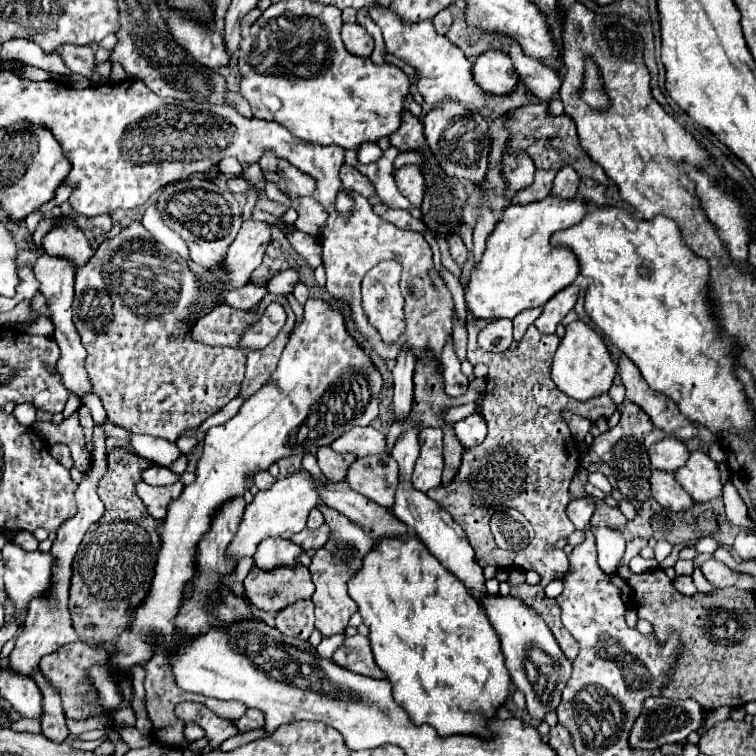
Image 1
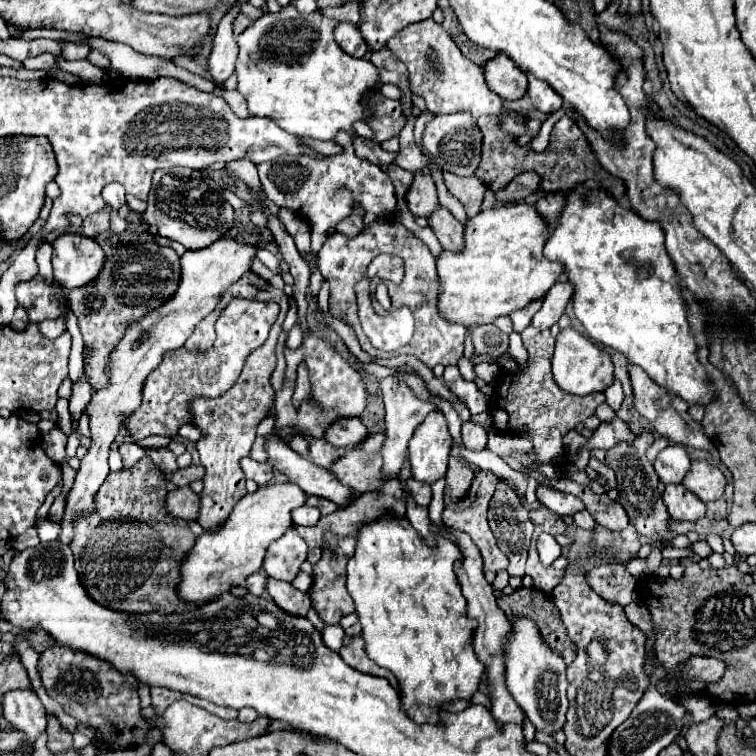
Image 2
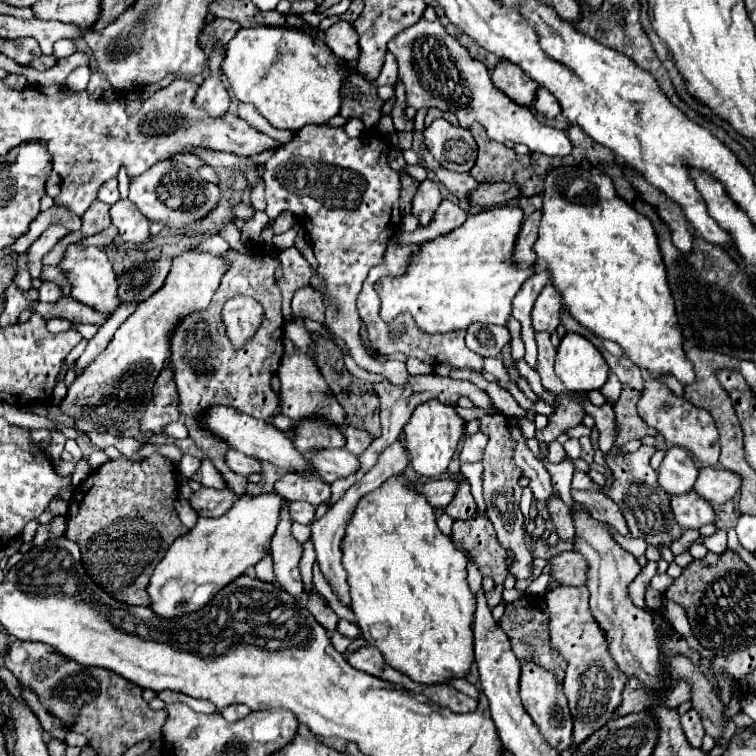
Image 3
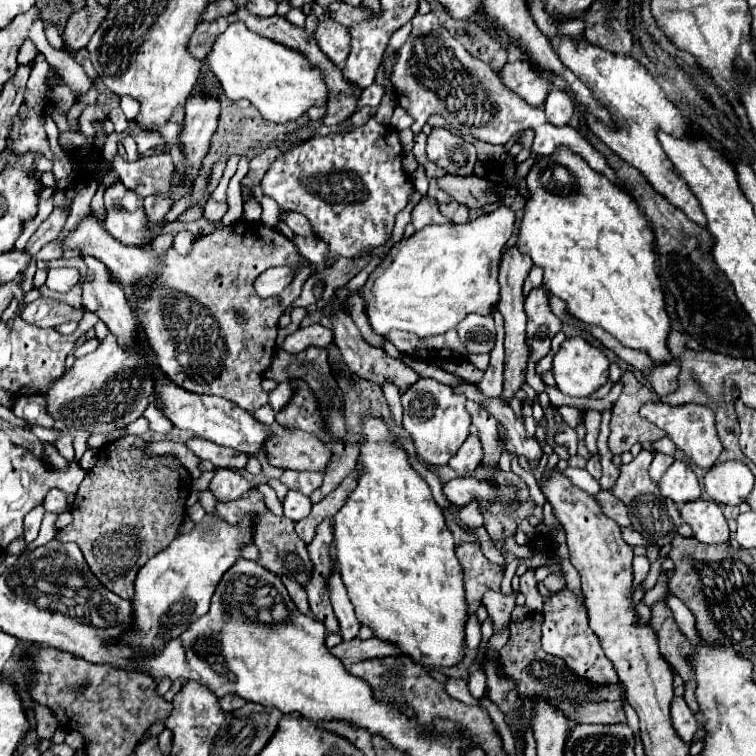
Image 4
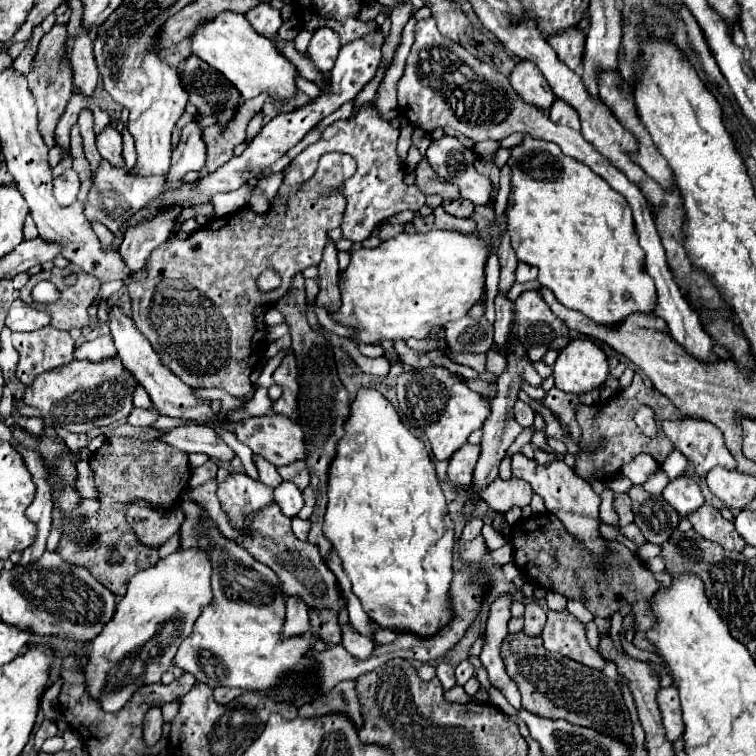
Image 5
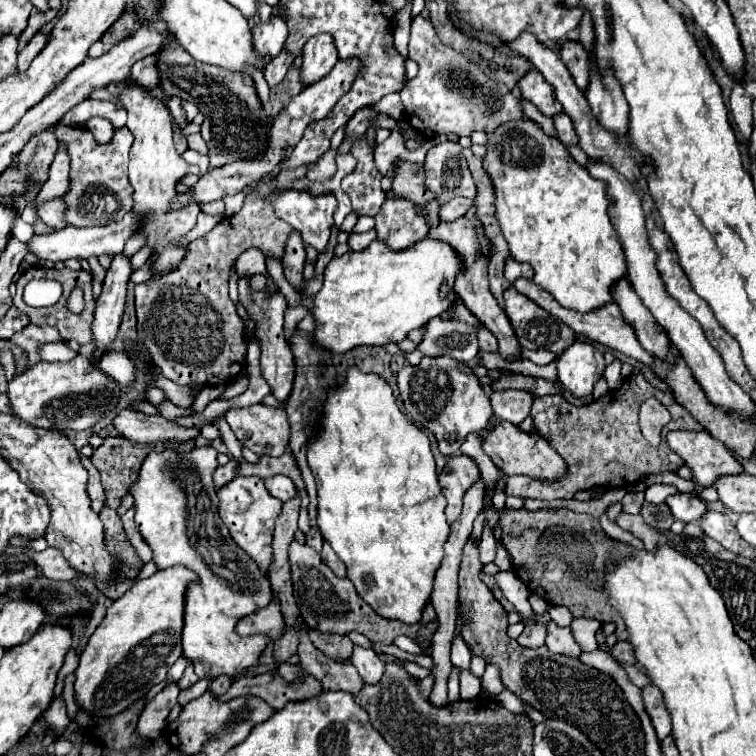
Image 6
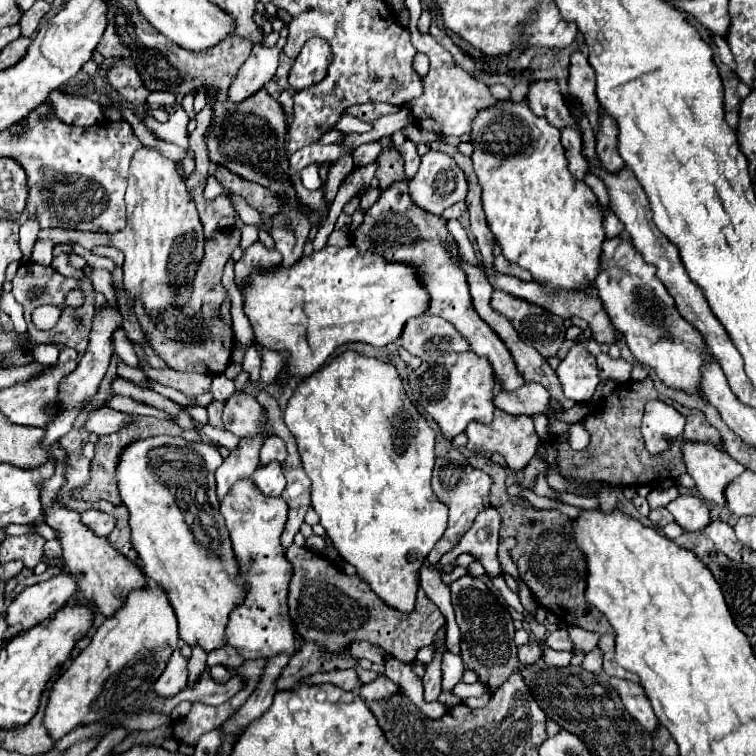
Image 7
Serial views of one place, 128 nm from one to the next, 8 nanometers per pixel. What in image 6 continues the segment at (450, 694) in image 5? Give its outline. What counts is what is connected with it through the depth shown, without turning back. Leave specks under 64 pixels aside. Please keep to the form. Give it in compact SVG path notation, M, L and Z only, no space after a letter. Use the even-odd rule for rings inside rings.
M478 480L464 496L464 508L460 514L460 520L456 520L456 524L450 526L450 536L444 544L444 558L442 564L436 572L436 580L434 580L434 590L432 590L432 604L438 616L438 628L434 632L432 638L432 648L430 648L430 658L434 662L432 674L434 674L434 686L430 692L430 702L434 706L444 706L446 704L446 680L452 672L452 662L450 662L450 642L454 638L454 630L456 630L456 612L458 612L458 568L460 568L460 560L462 560L462 550L464 544L468 542L470 534L472 534L472 522L476 520L476 516L482 510L482 498L484 498L484 482Z

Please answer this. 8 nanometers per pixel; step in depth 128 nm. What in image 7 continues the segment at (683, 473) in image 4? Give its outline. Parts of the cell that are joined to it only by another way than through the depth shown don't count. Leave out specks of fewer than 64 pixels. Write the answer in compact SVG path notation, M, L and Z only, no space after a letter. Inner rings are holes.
M684 494L678 496L672 504L668 504L670 514L674 516L674 520L686 530L686 532L698 532L704 530L712 520L710 520L710 512L708 506L704 504L702 498L692 496L692 494Z

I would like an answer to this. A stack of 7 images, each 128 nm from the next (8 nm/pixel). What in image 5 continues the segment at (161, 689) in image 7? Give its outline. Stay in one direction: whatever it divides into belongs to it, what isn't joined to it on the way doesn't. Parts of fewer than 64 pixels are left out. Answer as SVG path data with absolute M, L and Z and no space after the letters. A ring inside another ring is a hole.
M152 706L146 716L144 716L144 740L148 742L148 746L156 744L162 736L162 726L164 726L164 718L162 718L162 708L160 706Z

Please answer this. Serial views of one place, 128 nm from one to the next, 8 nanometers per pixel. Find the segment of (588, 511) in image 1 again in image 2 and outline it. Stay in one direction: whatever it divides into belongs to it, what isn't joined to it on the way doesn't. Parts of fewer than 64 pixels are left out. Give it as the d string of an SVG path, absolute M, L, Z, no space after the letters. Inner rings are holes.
M538 484L536 494L538 494L538 500L546 508L554 510L556 514L572 516L574 512L584 508L584 504L580 504L580 500L576 500L572 494L564 494L564 492L560 492L560 490L556 490L556 488L548 486L548 484Z

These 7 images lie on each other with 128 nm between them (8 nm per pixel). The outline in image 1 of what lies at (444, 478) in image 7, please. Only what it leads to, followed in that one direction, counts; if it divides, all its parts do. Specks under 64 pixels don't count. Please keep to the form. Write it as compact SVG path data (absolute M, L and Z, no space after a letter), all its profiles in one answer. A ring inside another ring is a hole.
M472 414L464 420L460 420L456 426L454 426L454 432L458 436L458 440L462 442L464 448L472 448L472 446L478 446L484 442L486 438L486 424L484 424L484 418L480 414Z

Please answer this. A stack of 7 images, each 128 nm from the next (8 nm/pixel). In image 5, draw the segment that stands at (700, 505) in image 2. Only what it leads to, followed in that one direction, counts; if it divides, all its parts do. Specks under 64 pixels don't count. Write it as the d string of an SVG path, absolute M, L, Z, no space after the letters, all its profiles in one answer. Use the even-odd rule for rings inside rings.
M708 504L700 506L696 512L692 512L688 516L688 520L692 522L692 528L700 536L706 536L706 540L718 542L726 550L742 552L746 548L746 542L744 542L744 538L740 538L734 524L730 520L726 520L714 506L708 506Z

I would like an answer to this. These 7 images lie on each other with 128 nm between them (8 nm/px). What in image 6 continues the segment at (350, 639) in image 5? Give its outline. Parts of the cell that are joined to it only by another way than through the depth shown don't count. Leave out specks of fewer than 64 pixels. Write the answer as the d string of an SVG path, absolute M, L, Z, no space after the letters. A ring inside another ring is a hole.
M354 646L354 654L350 662L360 672L360 678L364 680L364 684L378 684L380 678L384 676L384 662L372 648Z

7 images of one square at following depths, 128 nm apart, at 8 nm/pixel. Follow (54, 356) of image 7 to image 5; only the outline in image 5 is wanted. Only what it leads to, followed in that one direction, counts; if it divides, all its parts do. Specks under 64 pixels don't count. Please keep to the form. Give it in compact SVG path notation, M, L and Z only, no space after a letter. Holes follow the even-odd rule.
M102 335L93 341L85 342L74 350L74 359L89 359L98 362L117 355L111 335ZM136 382L136 388L134 388L134 406L136 408L150 408L152 406L152 402L148 400L146 390L138 382Z

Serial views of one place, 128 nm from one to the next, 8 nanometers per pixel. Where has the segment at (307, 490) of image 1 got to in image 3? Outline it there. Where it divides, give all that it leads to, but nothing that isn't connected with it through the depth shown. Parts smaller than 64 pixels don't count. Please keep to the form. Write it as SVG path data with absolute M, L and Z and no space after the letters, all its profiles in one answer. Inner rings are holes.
M260 494L252 500L240 500L220 518L198 516L196 526L188 534L178 536L154 568L146 586L150 610L160 618L180 618L204 608L220 588L244 574L270 550L270 540L280 520L280 506L280 496Z

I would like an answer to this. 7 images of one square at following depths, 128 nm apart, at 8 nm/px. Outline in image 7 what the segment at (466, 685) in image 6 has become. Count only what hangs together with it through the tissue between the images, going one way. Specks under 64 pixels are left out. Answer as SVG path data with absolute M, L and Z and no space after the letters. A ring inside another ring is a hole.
M444 650L442 654L442 692L450 692L462 680L465 668L460 664L460 656L450 650Z

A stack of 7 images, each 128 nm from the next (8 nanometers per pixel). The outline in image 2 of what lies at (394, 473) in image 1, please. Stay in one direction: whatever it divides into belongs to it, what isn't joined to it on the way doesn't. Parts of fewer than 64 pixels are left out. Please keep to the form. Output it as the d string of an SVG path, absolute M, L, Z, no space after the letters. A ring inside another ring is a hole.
M350 450L346 456L332 464L330 472L348 488L356 488L358 494L378 490L384 482L380 476L380 454L364 454Z

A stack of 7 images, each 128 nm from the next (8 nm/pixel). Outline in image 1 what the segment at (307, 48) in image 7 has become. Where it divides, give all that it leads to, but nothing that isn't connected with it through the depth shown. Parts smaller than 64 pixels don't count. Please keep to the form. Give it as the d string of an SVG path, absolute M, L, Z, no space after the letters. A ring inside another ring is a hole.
M344 24L342 26L342 40L350 54L354 56L370 56L374 48L374 40L366 34L360 24Z

